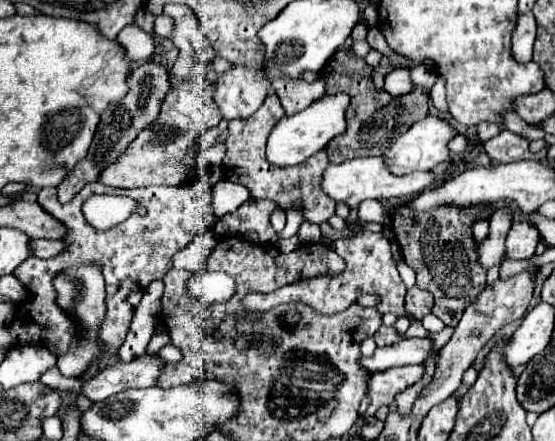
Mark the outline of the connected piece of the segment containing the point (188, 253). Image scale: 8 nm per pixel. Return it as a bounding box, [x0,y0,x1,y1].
[170,232,218,272]

